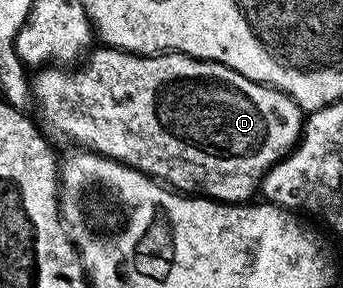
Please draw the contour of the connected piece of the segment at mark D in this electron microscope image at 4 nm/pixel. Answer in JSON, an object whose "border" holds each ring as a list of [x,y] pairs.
{"border":[[[96,46],[87,53],[86,59],[75,70],[65,70],[60,66],[44,66],[37,72],[40,73],[37,76],[35,73],[30,80],[32,99],[35,107],[40,107],[41,117],[39,116],[39,119],[42,124],[42,119],[44,119],[43,127],[53,137],[56,135],[64,140],[73,140],[76,143],[73,145],[89,152],[97,152],[100,156],[117,160],[119,164],[125,164],[134,170],[144,172],[153,180],[158,180],[161,184],[181,194],[203,194],[207,199],[219,200],[222,204],[242,204],[251,201],[255,197],[252,195],[257,195],[259,186],[264,181],[264,175],[296,147],[297,142],[300,141],[300,134],[304,131],[305,113],[282,90],[271,88],[269,84],[254,82],[246,78],[246,74],[238,74],[238,70],[230,70],[230,66],[222,66],[222,62],[199,60],[193,56],[187,56],[185,52],[137,54],[123,52],[121,48]]]}

